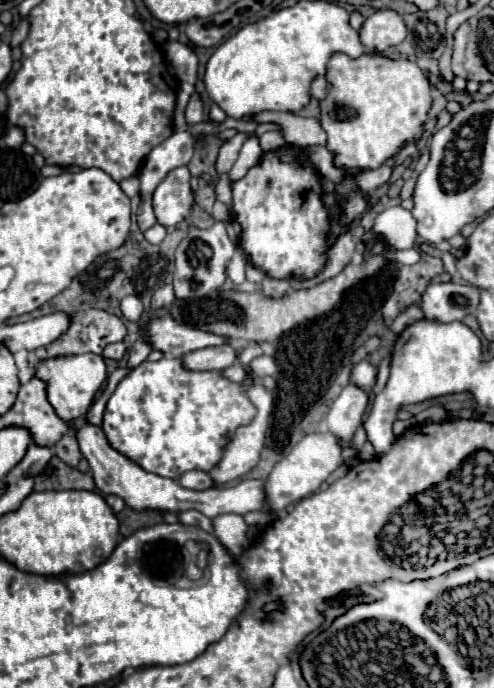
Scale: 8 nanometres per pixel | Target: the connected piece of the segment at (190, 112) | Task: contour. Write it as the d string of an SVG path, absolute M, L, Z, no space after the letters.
M192 93L190 101L188 101L188 107L186 107L186 121L188 121L190 125L204 121L204 103L202 103L202 97L200 97L198 93Z

